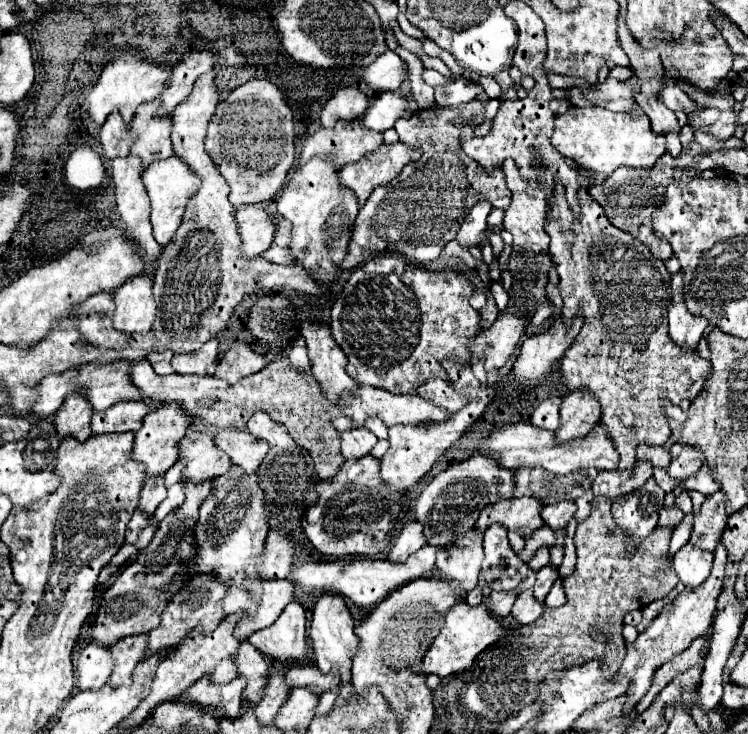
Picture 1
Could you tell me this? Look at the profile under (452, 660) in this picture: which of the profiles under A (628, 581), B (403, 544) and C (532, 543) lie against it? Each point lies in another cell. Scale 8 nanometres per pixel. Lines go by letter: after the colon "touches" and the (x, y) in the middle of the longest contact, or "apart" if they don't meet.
A: touches (484, 649)
B: apart
C: apart

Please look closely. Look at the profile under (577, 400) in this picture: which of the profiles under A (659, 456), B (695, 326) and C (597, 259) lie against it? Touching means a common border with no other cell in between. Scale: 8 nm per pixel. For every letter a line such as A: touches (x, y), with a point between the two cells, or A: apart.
A: apart
B: apart
C: touches (595, 397)

